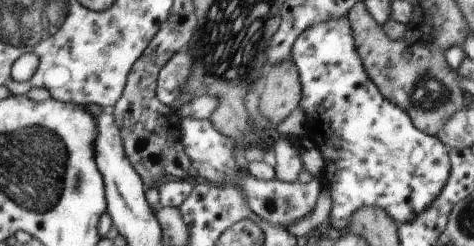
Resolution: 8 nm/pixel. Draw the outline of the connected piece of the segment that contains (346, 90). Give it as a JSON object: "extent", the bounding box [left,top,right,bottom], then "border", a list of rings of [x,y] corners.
{"extent":[290,16,449,230],"border":[[[345,16],[307,26],[293,42],[290,57],[299,71],[299,105],[305,114],[303,135],[312,140],[324,162],[319,178],[331,198],[330,225],[337,230],[347,227],[352,215],[363,206],[377,206],[385,210],[396,224],[409,222],[423,212],[437,198],[449,178],[448,152],[445,152],[440,139],[421,131],[407,112],[383,98],[369,80],[357,56],[348,18]]]}

